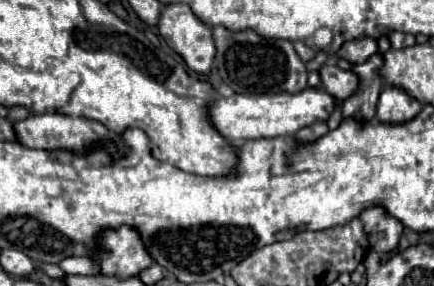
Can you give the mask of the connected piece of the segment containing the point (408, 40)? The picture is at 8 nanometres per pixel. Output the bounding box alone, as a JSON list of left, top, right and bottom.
[390,32,414,48]

